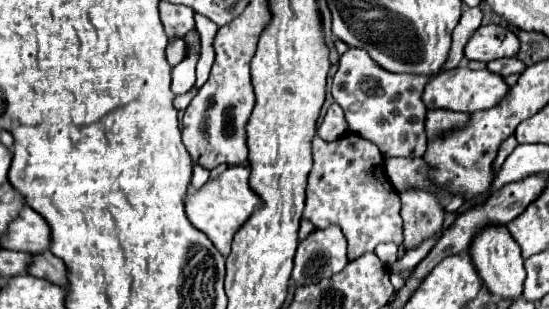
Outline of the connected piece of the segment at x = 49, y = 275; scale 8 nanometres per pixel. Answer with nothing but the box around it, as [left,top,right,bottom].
[28,252,68,288]

